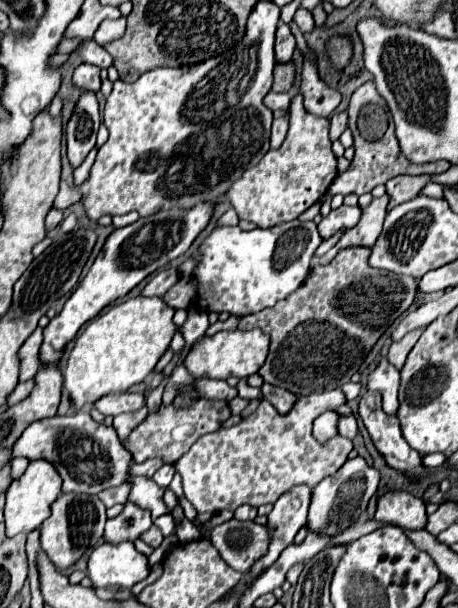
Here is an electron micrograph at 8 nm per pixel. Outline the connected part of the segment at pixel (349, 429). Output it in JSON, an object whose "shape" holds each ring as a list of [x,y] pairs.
{"shape":[[[351,414],[351,416],[341,416],[341,420],[339,420],[339,424],[337,424],[337,430],[339,430],[339,434],[341,436],[345,436],[345,438],[353,438],[359,430],[357,430],[357,420],[355,420],[355,416]]]}

